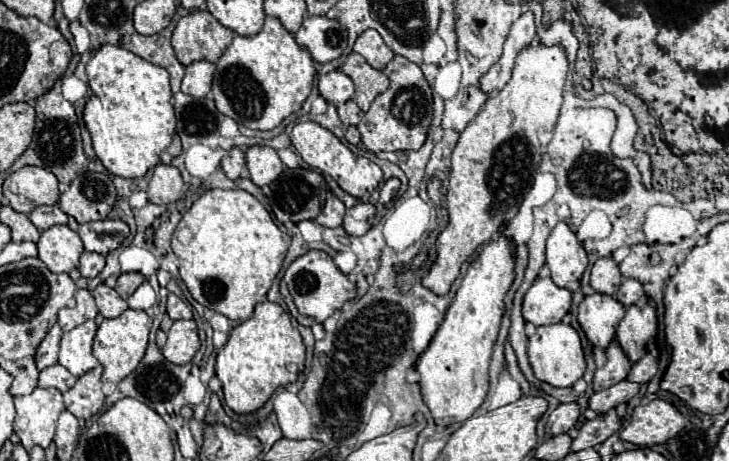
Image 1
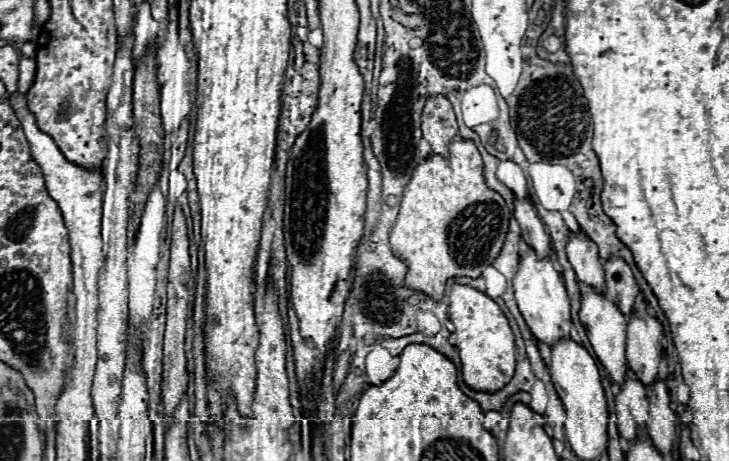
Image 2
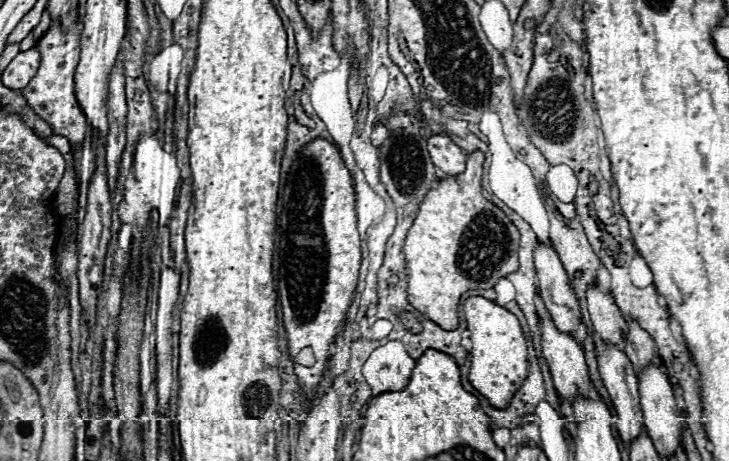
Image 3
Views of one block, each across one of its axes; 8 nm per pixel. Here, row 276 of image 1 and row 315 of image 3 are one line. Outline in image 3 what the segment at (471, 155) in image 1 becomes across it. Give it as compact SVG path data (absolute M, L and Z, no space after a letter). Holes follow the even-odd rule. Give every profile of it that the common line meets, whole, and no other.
M474 150L468 154L462 174L446 176L426 192L402 248L408 272L408 302L444 330L454 330L458 326L456 308L464 292L472 288L492 288L502 276L518 268L518 230L496 204L482 196L482 164L484 152Z

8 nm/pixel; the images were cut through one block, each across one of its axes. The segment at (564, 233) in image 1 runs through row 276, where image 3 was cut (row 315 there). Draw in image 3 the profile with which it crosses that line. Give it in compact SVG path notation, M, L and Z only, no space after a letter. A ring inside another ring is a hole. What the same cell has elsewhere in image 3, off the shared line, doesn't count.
M542 242L534 248L534 264L542 300L560 332L576 332L580 322L580 308L574 290L568 284L566 270L552 246Z

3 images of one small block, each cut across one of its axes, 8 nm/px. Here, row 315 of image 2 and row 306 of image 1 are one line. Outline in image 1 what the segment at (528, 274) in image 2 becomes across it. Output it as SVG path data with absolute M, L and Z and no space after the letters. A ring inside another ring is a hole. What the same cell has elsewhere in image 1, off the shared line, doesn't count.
M538 278L524 294L522 318L534 326L546 326L560 322L572 304L572 296L566 288L556 286L550 278Z

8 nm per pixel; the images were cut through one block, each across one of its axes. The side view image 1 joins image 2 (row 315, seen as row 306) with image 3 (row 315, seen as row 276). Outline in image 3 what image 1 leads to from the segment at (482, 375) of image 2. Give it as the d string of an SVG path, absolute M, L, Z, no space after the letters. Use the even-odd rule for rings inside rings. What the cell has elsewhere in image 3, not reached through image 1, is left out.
M482 296L466 298L462 308L466 318L466 330L470 332L470 340L472 340L472 352L470 352L472 364L470 364L468 380L482 396L488 398L492 406L504 408L510 402L510 398L516 394L516 390L522 386L528 372L528 362L526 362L528 346L520 322L506 308Z

